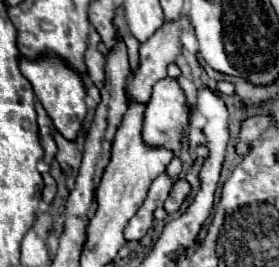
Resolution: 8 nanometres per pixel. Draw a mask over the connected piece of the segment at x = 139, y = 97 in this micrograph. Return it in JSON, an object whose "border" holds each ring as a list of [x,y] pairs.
{"border":[[[189,18],[165,22],[145,44],[139,48],[141,64],[135,74],[129,76],[127,94],[137,102],[149,102],[155,82],[167,78],[167,66],[181,54],[181,34],[187,30]]]}

